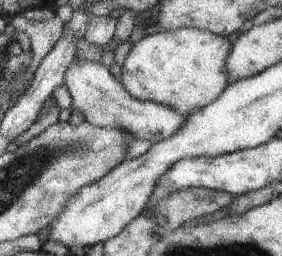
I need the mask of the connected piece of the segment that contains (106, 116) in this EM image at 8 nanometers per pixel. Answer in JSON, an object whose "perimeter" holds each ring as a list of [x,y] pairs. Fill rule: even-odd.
{"perimeter":[[[78,56],[69,63],[69,69],[63,75],[64,87],[67,87],[71,97],[71,109],[83,115],[87,123],[95,127],[115,127],[125,133],[133,133],[133,139],[145,139],[154,144],[171,137],[185,121],[186,115],[179,115],[175,109],[159,105],[152,101],[135,99],[119,80],[111,76],[103,64],[94,63]]]}

